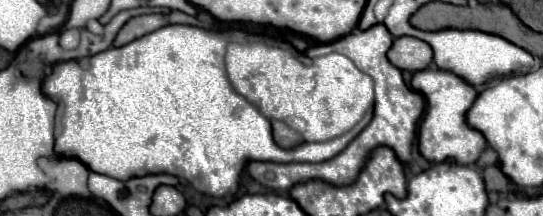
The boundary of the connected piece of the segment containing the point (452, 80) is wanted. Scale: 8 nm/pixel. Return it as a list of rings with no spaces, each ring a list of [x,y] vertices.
[[[436,67],[416,71],[410,85],[418,93],[422,93],[428,103],[428,109],[418,133],[420,153],[432,163],[444,163],[444,161],[454,161],[458,165],[476,163],[480,155],[488,149],[488,141],[484,139],[484,135],[478,129],[470,127],[466,121],[466,113],[472,107],[472,101],[476,99],[478,91],[456,73],[436,69]]]

